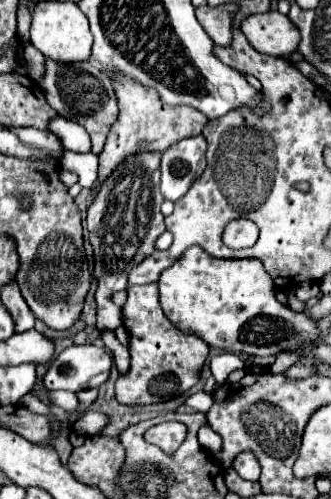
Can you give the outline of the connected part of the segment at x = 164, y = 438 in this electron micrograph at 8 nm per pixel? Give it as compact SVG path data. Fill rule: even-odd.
M161 423L161 425L155 425L147 431L147 441L157 445L163 453L167 455L173 455L179 445L183 443L183 437L187 435L187 427L183 423Z

